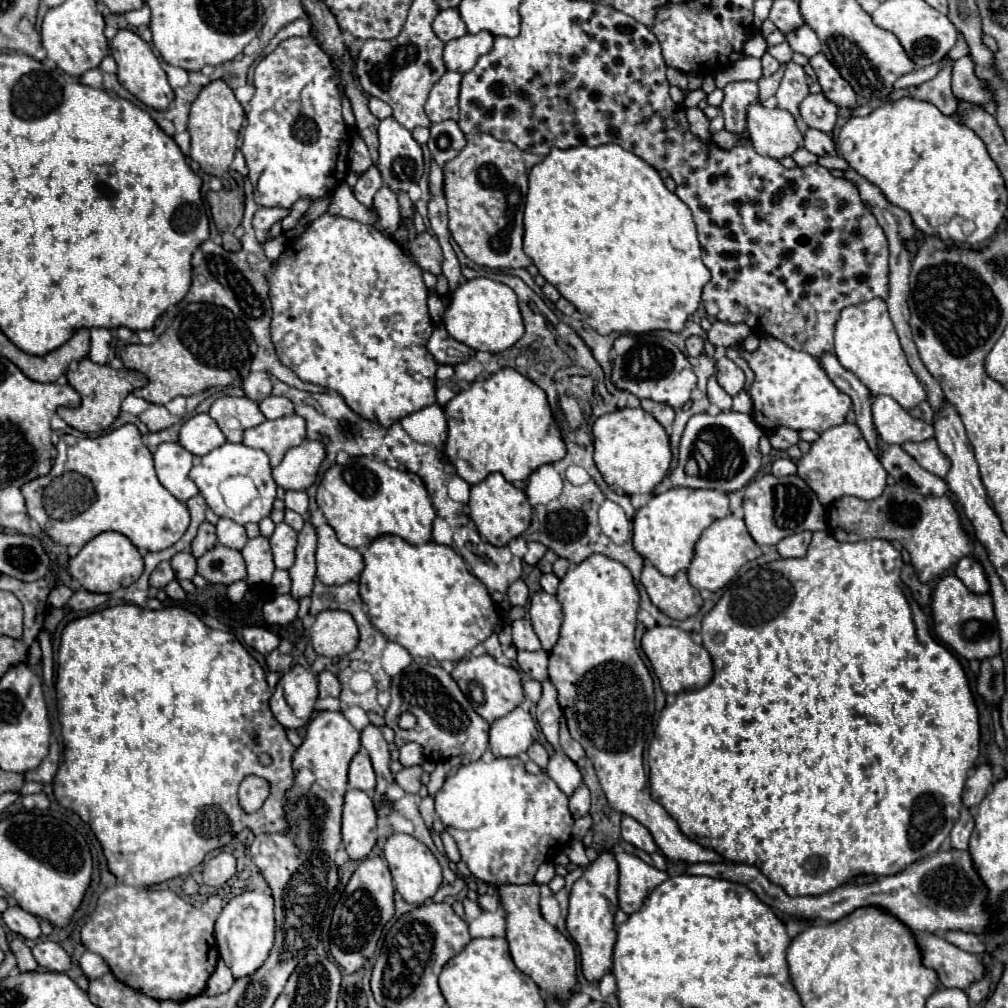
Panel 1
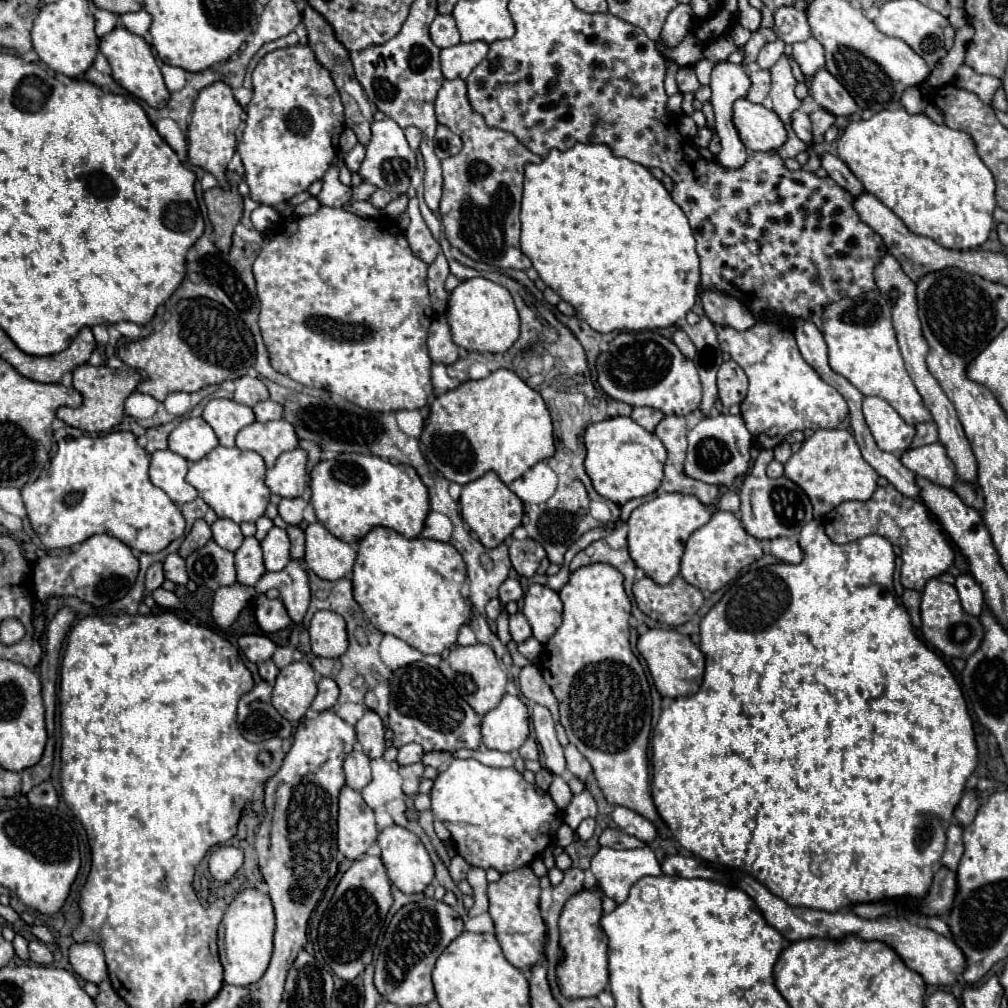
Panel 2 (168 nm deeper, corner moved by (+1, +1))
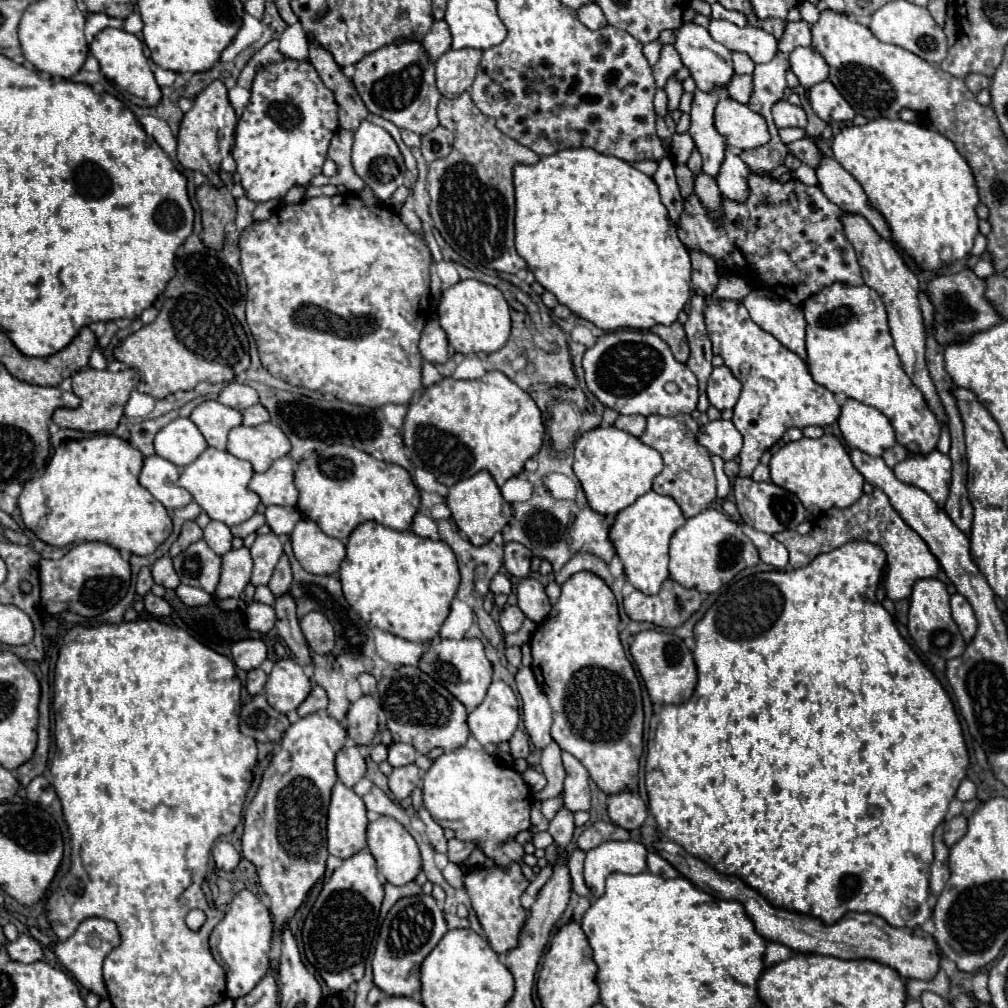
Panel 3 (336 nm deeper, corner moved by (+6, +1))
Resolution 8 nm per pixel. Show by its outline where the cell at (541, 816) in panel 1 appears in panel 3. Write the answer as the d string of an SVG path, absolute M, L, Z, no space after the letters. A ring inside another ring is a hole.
M460 747L442 753L424 773L422 793L424 807L432 819L440 827L454 829L456 839L476 841L478 847L502 867L522 859L524 849L514 841L514 835L530 827L532 795L522 775L496 759L490 749L470 751Z

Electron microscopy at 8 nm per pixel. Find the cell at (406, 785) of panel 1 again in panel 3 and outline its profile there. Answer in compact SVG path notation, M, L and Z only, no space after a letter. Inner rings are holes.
M414 763L394 769L392 775L388 777L388 787L394 793L396 801L402 801L402 799L410 797L410 793L418 785L420 785L420 769Z

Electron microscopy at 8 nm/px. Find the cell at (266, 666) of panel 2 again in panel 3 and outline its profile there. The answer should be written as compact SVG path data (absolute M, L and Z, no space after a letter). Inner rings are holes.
M252 669L248 671L248 679L246 679L246 689L250 695L260 695L264 691L264 683L266 683L266 673L262 669Z

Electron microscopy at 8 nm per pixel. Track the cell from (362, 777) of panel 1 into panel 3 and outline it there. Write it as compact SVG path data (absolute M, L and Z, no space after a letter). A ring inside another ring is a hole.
M342 747L336 753L336 773L346 787L354 787L366 773L366 761L358 747Z

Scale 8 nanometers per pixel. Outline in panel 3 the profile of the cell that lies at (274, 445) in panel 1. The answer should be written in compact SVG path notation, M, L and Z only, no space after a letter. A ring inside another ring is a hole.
M272 423L256 427L236 427L228 433L228 453L238 459L250 461L256 473L264 473L270 465L288 455L290 441L284 431Z

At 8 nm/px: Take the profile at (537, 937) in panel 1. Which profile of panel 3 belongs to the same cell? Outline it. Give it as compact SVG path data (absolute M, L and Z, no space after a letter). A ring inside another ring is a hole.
M510 863L506 869L494 865L490 869L476 867L466 871L464 875L464 889L470 897L470 905L486 933L486 939L490 947L500 955L512 949L516 945L516 933L520 931L520 925L524 925L526 911L520 905L520 895L528 887L528 879L522 875L518 863Z

